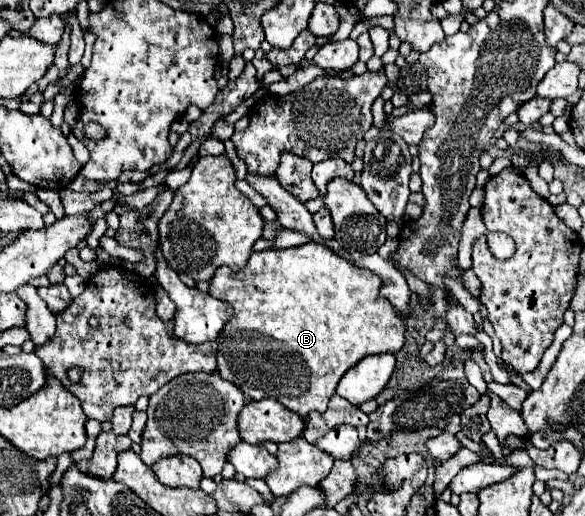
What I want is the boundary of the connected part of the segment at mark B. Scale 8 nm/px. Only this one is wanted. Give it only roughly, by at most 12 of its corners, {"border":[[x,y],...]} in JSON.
{"border":[[318,242],[218,268],[218,374],[302,418],[396,354],[380,276]]}

